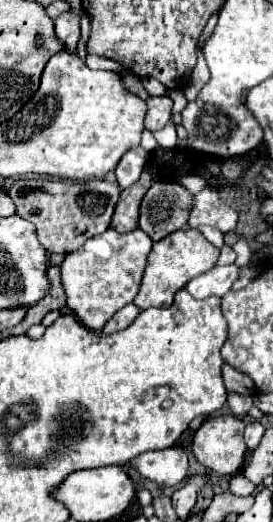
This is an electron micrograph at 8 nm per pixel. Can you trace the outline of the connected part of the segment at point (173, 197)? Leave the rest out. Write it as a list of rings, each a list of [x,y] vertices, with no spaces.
[[[154,182],[140,206],[140,230],[154,242],[188,224],[194,196],[178,182]]]

